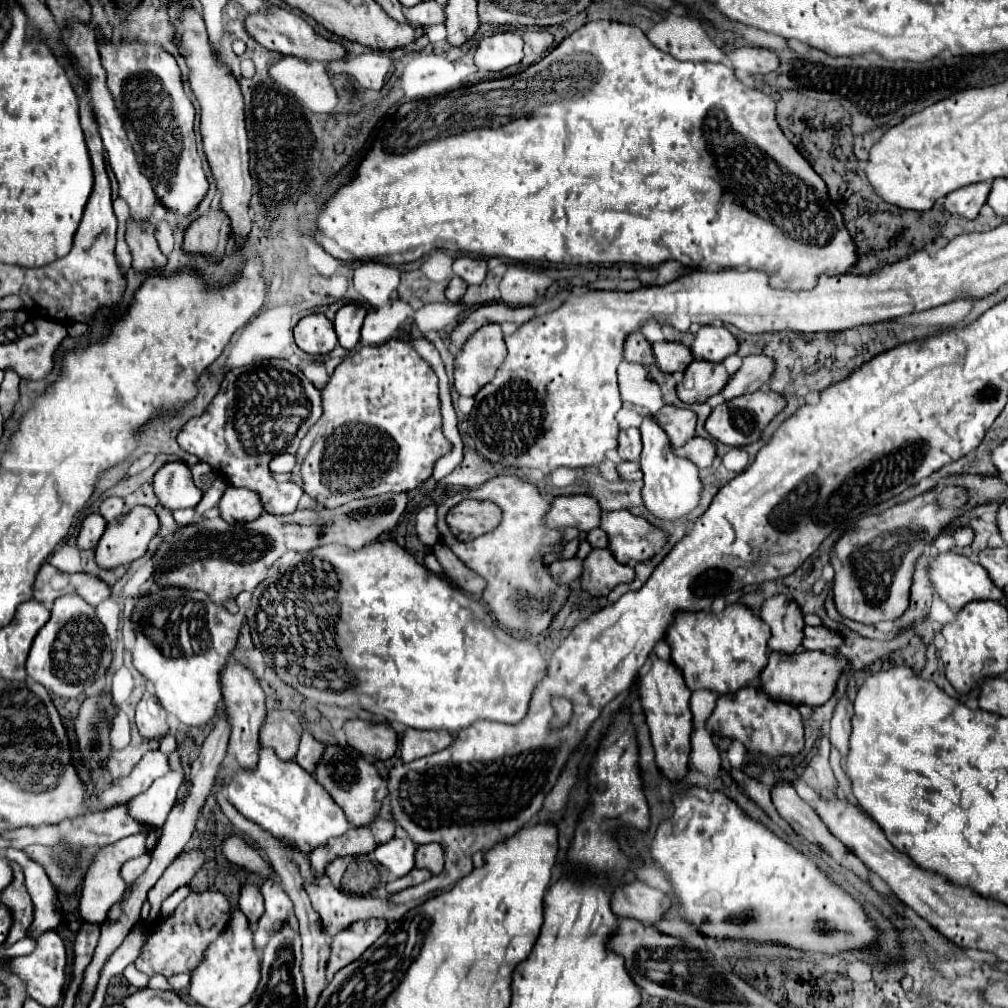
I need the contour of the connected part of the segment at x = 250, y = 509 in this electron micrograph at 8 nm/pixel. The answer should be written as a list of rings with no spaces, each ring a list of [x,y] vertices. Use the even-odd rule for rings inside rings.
[[[234,486],[226,488],[224,496],[220,498],[218,508],[222,512],[222,518],[230,524],[250,522],[264,512],[262,500],[258,498],[258,494],[254,494],[254,490],[234,488]]]

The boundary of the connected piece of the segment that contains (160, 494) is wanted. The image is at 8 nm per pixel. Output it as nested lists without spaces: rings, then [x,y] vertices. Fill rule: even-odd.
[[[168,462],[154,474],[154,494],[158,502],[168,510],[194,508],[202,490],[198,490],[192,482],[192,472],[184,462]]]

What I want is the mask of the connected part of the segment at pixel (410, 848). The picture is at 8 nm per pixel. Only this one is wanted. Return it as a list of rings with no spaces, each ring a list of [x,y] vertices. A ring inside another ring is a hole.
[[[392,838],[390,842],[380,844],[374,850],[374,858],[382,866],[386,866],[394,874],[394,878],[402,878],[414,868],[414,852],[416,852],[416,846],[410,838],[406,840]]]

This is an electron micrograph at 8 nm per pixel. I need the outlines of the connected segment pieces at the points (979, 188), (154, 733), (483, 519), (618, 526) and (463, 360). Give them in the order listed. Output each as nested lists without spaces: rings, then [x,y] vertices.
[[[988,182],[958,188],[946,196],[944,210],[950,214],[956,214],[956,216],[962,216],[966,220],[974,220],[978,216],[980,208],[986,204],[988,192],[990,192]]]
[[[150,692],[144,694],[136,708],[136,726],[146,740],[160,740],[170,732],[166,710],[162,710],[160,702]]]
[[[464,500],[448,512],[446,522],[458,540],[472,540],[496,528],[500,522],[500,514],[502,512],[494,502]]]
[[[628,510],[618,512],[604,512],[600,528],[608,534],[608,550],[614,552],[614,558],[622,564],[628,564],[630,560],[646,560],[652,558],[666,542],[666,534],[652,524],[648,524],[644,518],[630,514]]]
[[[498,324],[478,328],[456,354],[454,388],[462,396],[474,396],[494,378],[496,368],[506,358],[506,344]]]

